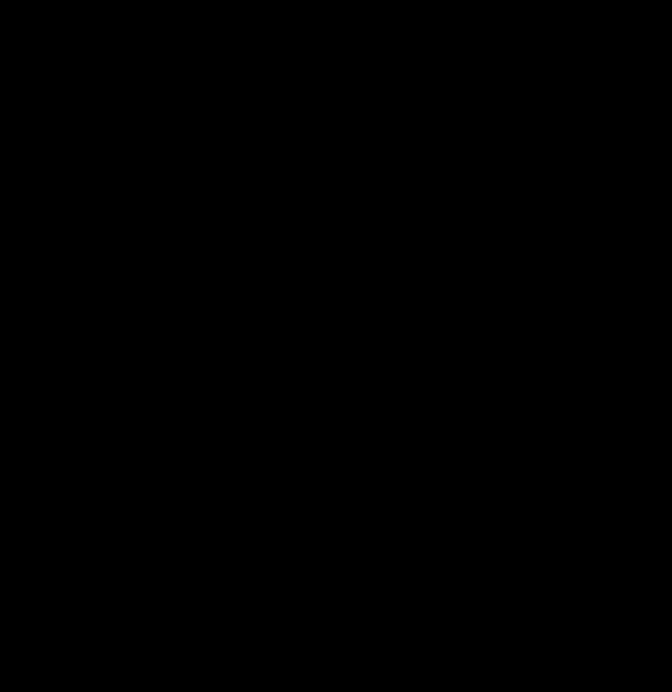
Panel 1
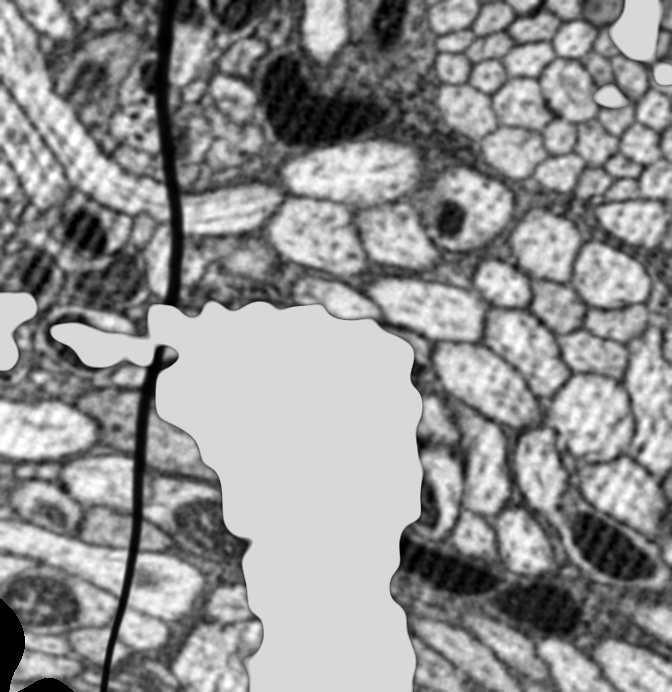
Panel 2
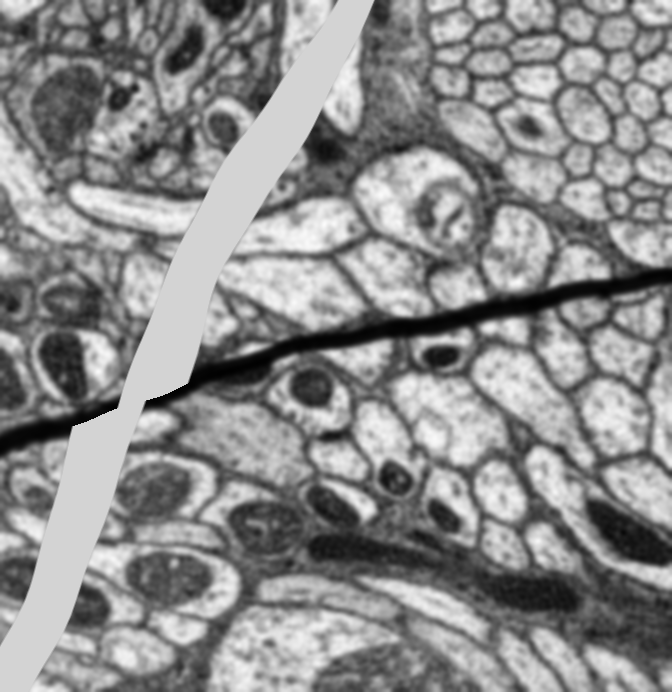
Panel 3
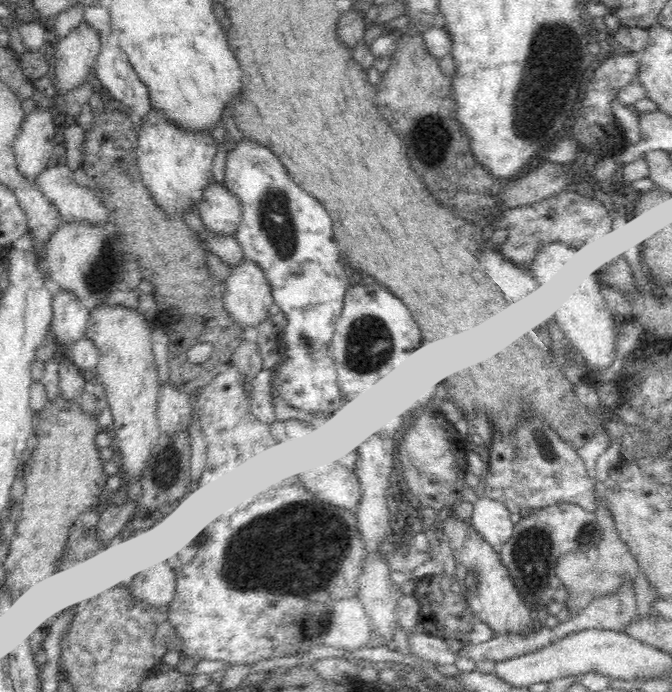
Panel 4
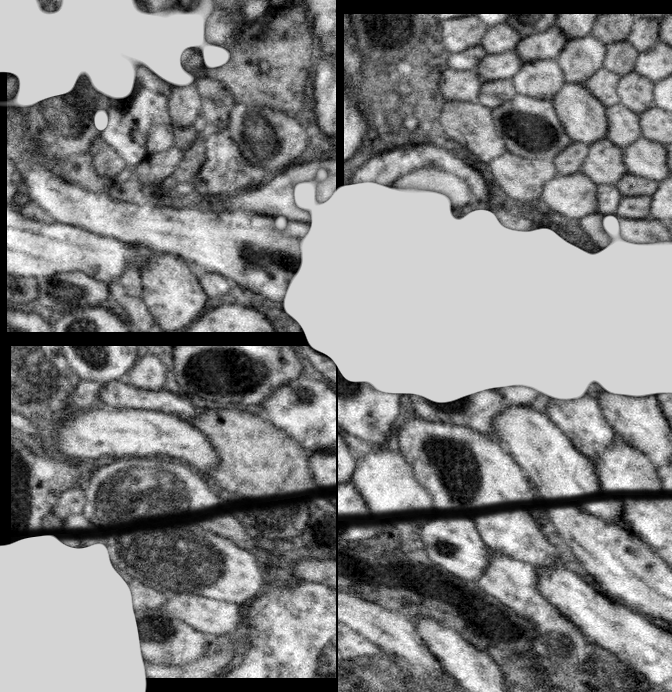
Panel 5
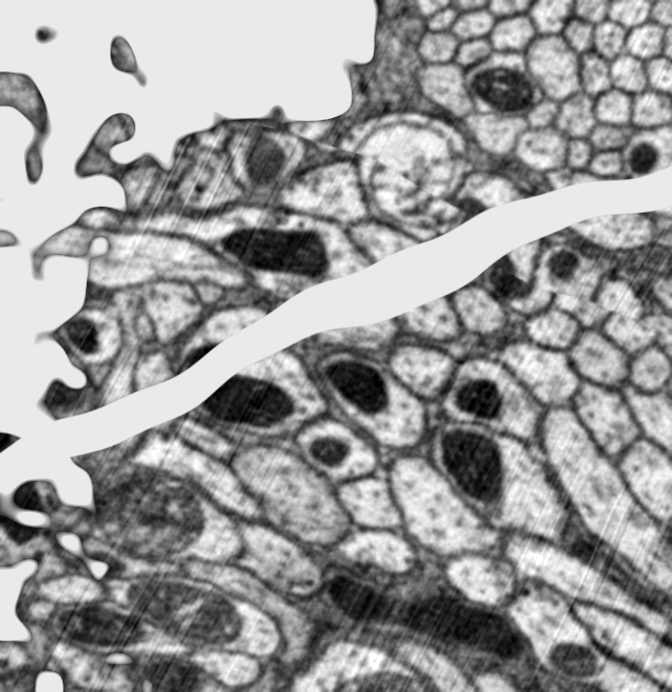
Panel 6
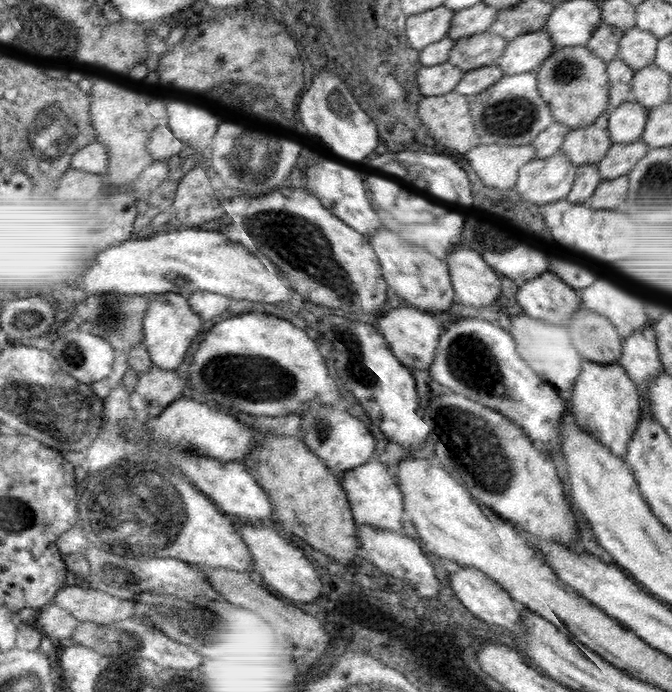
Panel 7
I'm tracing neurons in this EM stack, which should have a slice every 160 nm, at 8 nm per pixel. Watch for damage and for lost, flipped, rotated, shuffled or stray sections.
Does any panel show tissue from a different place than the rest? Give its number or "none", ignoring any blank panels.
4

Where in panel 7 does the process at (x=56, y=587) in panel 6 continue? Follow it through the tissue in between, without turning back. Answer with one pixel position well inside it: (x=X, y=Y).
(x=87, y=605)

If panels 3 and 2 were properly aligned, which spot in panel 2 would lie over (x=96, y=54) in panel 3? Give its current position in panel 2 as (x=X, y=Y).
(x=121, y=41)

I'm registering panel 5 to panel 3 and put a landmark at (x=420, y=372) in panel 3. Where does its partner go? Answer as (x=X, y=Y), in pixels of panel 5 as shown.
(x=415, y=415)

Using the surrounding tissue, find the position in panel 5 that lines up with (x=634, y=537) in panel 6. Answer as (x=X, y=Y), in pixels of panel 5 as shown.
(x=621, y=527)

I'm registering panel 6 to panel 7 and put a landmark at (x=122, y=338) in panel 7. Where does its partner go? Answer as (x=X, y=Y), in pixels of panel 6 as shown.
(x=129, y=325)

